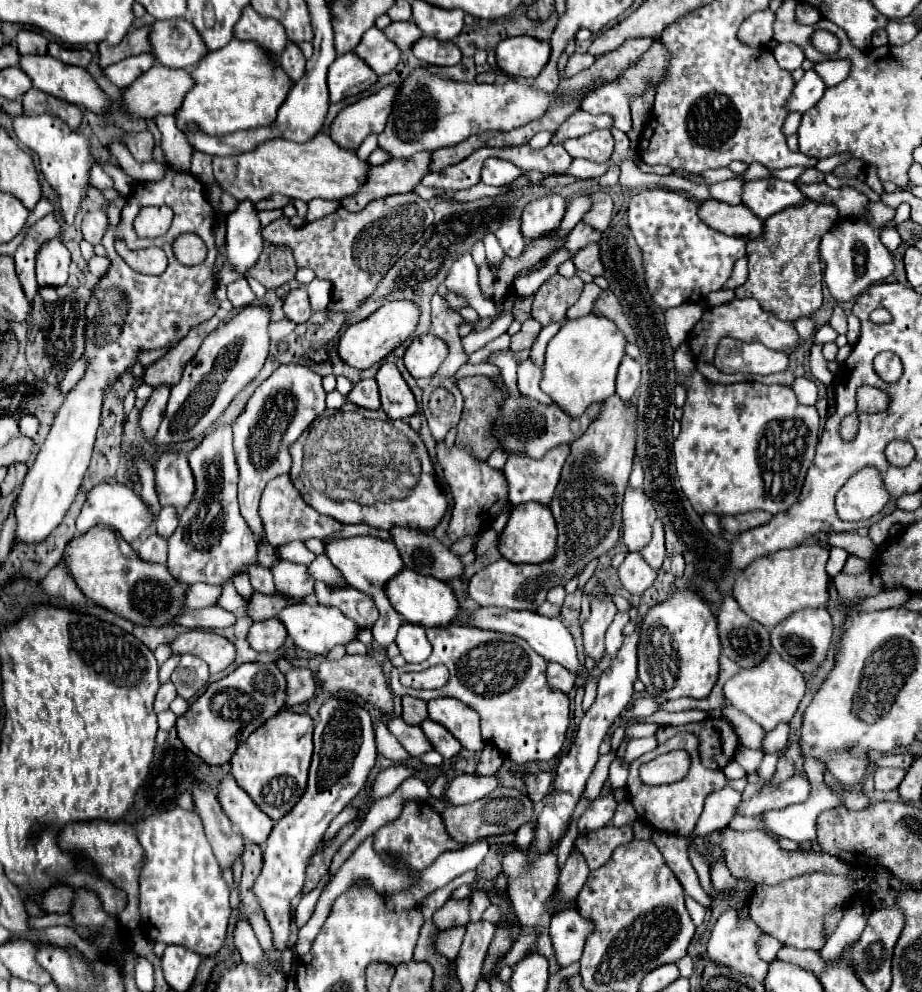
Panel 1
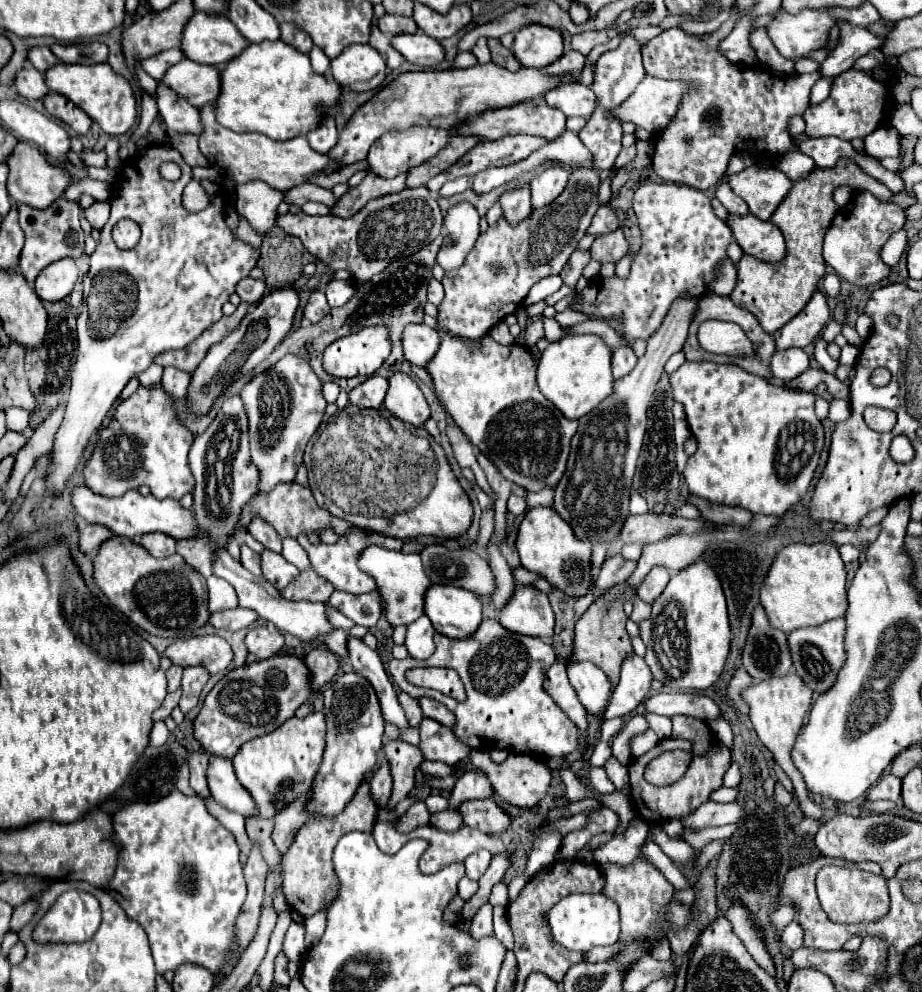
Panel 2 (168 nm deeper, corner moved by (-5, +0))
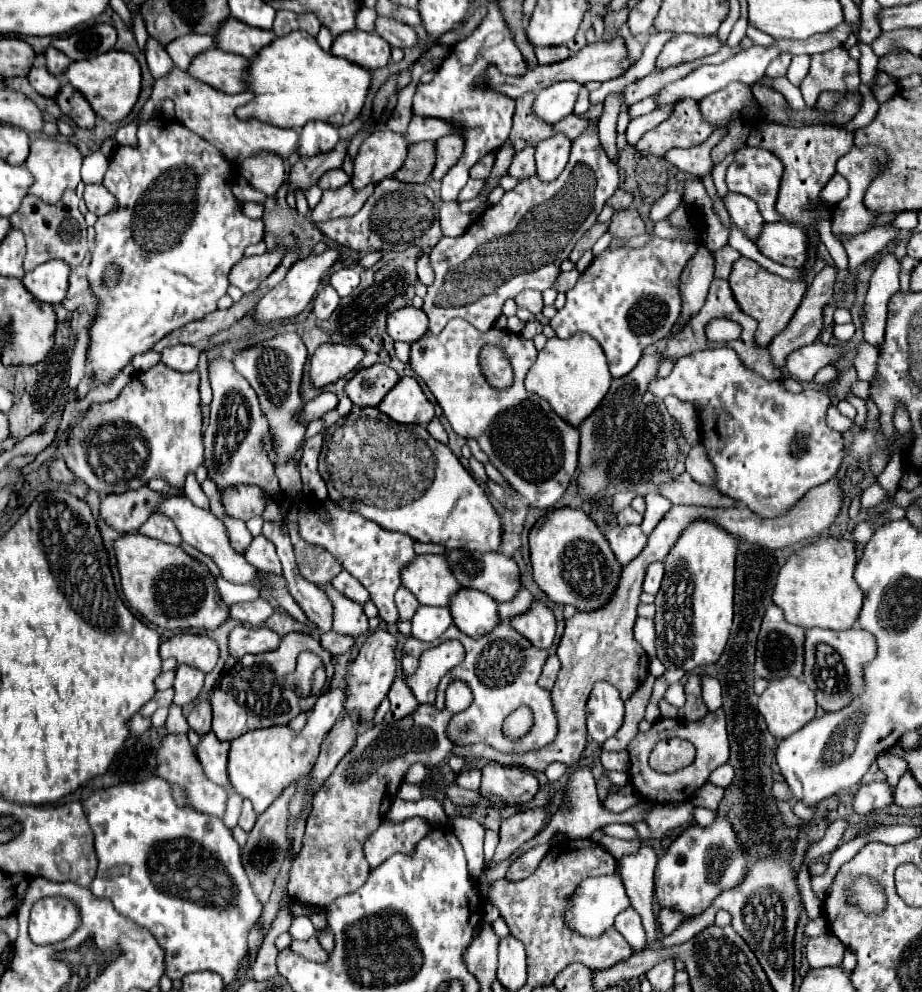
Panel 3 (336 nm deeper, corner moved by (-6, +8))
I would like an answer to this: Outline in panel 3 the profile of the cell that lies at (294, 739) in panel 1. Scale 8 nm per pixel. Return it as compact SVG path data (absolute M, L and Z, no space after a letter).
M341 689L327 691L319 695L317 703L309 711L307 725L297 733L289 725L275 725L265 729L255 729L235 739L229 749L229 779L231 789L245 799L251 799L255 813L263 813L285 787L289 787L299 777L307 775L313 769L313 761L317 761L319 747L327 733L341 717L341 705L345 703L345 693Z

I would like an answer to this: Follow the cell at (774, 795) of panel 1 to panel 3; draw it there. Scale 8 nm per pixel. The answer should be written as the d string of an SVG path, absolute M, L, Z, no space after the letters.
M691 801L677 803L677 805L675 803L673 805L653 805L653 809L649 813L649 819L647 819L647 825L659 837L665 829L691 825L695 821L693 811L695 811L695 805Z

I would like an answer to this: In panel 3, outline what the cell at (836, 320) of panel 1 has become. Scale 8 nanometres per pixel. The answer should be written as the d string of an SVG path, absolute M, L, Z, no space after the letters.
M861 343L853 361L853 367L857 371L857 377L863 381L871 381L875 375L875 361L877 361L877 349L869 343Z

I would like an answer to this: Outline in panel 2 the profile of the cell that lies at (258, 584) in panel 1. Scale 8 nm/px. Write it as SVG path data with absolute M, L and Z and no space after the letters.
M248 545L240 547L240 563L254 575L262 575L260 573L260 555L254 553Z

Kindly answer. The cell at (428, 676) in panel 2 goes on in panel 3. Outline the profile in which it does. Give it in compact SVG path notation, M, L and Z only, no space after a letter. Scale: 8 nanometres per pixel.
M453 679L450 683L443 711L435 705L419 705L413 715L401 721L379 723L357 735L355 747L339 761L337 769L313 797L303 847L289 875L287 893L291 901L325 907L337 897L357 891L367 881L369 865L363 855L363 843L387 815L405 771L417 761L435 767L443 763L455 747L447 737L449 719L469 707L473 697L465 681Z

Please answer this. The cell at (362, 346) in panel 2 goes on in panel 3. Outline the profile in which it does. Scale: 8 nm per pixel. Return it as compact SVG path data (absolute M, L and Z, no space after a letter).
M325 343L311 357L311 383L325 387L351 373L365 357L365 349L357 343Z

